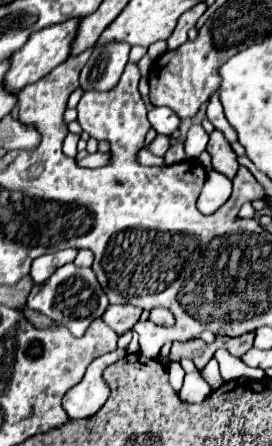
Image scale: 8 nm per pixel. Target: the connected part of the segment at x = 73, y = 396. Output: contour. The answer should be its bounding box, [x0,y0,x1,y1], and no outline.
[62,348,122,418]

